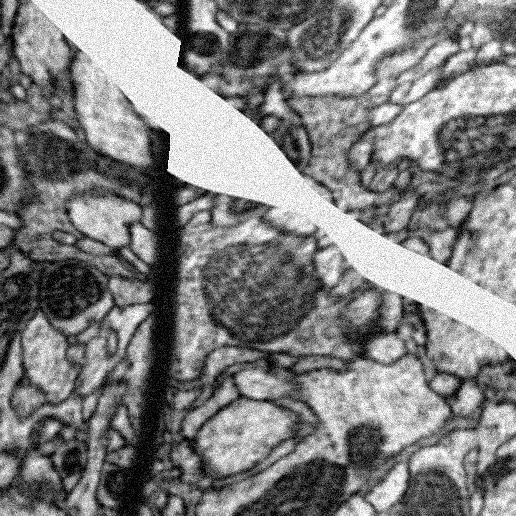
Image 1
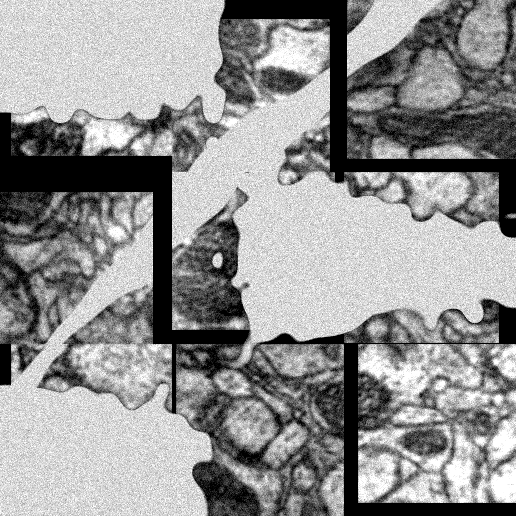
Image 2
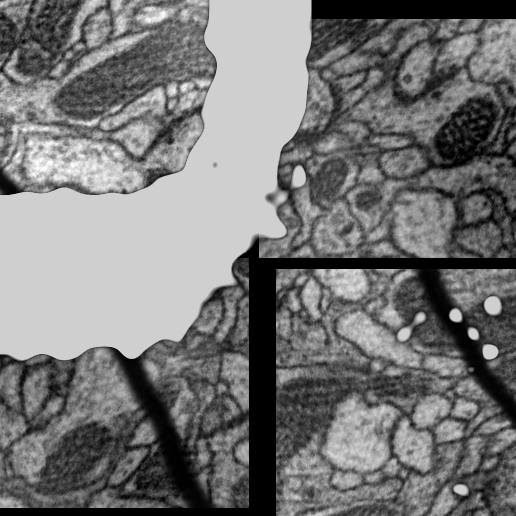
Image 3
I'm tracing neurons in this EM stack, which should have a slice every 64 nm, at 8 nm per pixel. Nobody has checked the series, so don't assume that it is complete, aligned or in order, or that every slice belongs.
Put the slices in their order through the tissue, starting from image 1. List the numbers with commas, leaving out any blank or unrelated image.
1, 2, 3

